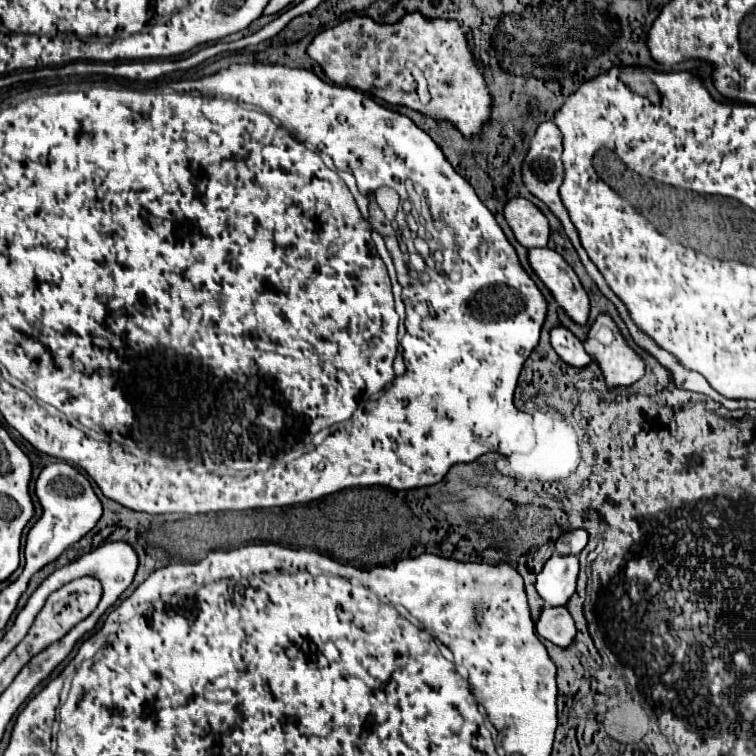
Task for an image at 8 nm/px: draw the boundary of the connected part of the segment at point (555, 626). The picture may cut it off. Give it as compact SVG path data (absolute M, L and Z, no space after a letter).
M545 606L537 620L537 632L541 638L553 642L555 646L569 648L577 630L565 606L559 606L559 608Z

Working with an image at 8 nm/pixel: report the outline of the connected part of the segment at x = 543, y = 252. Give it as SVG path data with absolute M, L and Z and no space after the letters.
M531 248L527 260L531 270L551 292L559 308L575 324L587 324L589 298L583 286L579 284L579 278L573 268L555 250L549 248Z

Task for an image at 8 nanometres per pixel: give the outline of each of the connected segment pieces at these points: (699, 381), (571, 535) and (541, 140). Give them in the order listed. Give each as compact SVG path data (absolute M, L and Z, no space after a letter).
M671 358L671 360L665 360L665 362L661 362L661 366L665 366L665 368L671 368L673 370L673 374L671 374L671 378L673 378L673 384L677 386L677 388L681 388L681 390L691 390L691 392L699 392L699 394L705 394L705 396L709 396L709 398L713 398L715 402L719 402L719 404L723 404L725 408L729 408L729 410L735 410L735 408L739 408L739 404L743 402L743 400L725 400L723 396L719 396L713 388L709 388L707 386L707 380L699 374L699 372L693 372L693 370L683 370L683 368L679 368L677 364L675 364L675 360Z
M583 528L563 532L555 542L555 552L563 554L563 556L565 554L579 554L585 548L587 540L589 540L589 534Z
M543 122L539 128L537 128L537 132L535 132L535 136L533 136L533 140L531 140L531 146L529 146L529 150L527 150L527 156L525 156L525 160L523 160L523 164L521 164L521 176L523 176L523 184L525 184L525 188L535 196L535 198L539 198L555 216L557 216L557 220L561 222L561 226L563 226L563 232L567 234L567 238L571 240L571 244L573 244L573 248L577 250L577 254L579 254L579 260L583 262L583 254L585 254L585 250L583 250L583 246L581 246L581 242L579 242L579 236L577 236L577 232L575 232L575 228L573 228L573 224L571 224L571 220L569 220L569 214L567 214L567 210L565 210L565 206L561 204L561 198L559 198L559 186L561 186L561 182L563 182L563 162L561 162L561 132L559 132L559 128L553 124L553 122Z

